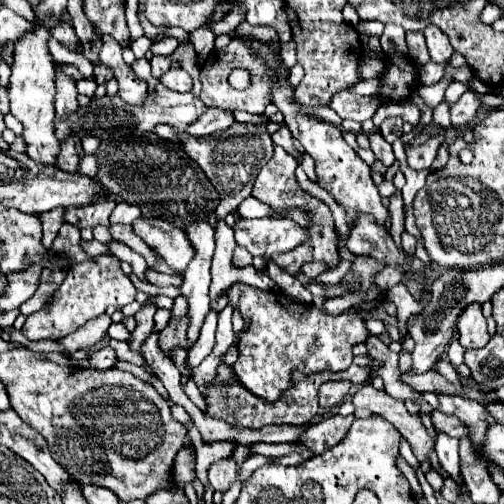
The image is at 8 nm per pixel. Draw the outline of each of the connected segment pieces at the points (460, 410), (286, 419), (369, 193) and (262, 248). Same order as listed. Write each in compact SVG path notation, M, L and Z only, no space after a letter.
M436 393L438 397L438 411L444 415L454 415L460 421L464 421L470 427L470 439L474 445L478 445L484 439L484 431L488 427L486 423L486 407L480 405L474 399L466 399L462 395L450 395L450 393Z
M224 359L218 365L218 373L214 383L208 383L204 401L206 401L206 415L214 419L222 419L234 427L264 427L264 425L274 425L274 423L290 423L290 425L302 425L310 421L312 417L318 415L318 387L324 381L348 380L355 385L364 384L367 381L369 369L352 364L348 369L340 372L322 371L322 373L312 373L312 375L298 375L292 385L278 397L278 401L270 403L254 393L250 393L240 379L236 379L236 373L230 365L224 363Z
M274 83L274 95L272 95L272 103L282 111L286 125L290 127L292 135L304 145L306 153L312 155L312 159L316 161L316 177L318 177L318 185L322 189L326 189L334 201L346 211L346 221L348 227L354 227L354 219L360 213L372 215L376 219L376 223L380 227L386 227L386 219L388 219L388 209L382 205L380 201L380 193L378 187L374 185L372 177L370 177L370 167L356 155L356 151L352 147L346 145L346 141L342 139L342 131L322 119L316 117L306 117L300 115L298 109L294 107L294 91L290 89L290 85L282 85L282 83Z
M240 219L232 229L240 247L268 259L276 253L292 251L310 239L310 233L290 219Z

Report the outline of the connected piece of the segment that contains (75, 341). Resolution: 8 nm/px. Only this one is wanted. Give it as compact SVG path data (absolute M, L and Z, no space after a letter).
M102 315L102 317L86 323L86 325L82 325L78 331L66 335L64 339L60 339L60 345L62 345L64 353L70 355L78 349L84 349L84 351L92 349L106 335L106 329L110 327L110 323L112 323L110 315Z

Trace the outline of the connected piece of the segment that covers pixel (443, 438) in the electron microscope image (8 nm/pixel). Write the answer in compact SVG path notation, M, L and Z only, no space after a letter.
M438 431L438 437L436 437L436 453L438 453L438 459L444 467L444 471L448 471L450 475L460 475L460 457L458 457L458 447L460 447L460 441L446 435L444 431Z

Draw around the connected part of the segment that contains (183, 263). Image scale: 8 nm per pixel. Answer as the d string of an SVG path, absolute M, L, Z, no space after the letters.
M136 219L132 223L132 227L134 227L134 233L138 237L142 237L144 243L148 247L152 247L174 271L184 273L188 263L194 259L194 247L192 247L192 243L188 241L188 237L186 237L186 233L182 229L178 229L178 227L170 225L170 223L162 223L162 219Z

